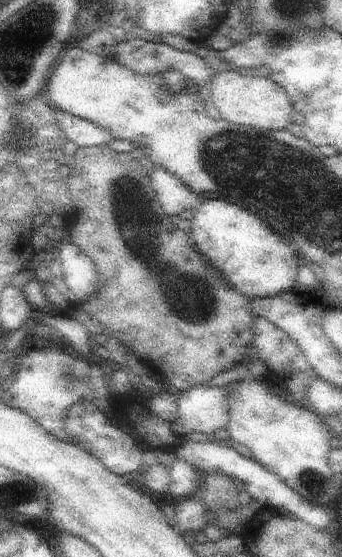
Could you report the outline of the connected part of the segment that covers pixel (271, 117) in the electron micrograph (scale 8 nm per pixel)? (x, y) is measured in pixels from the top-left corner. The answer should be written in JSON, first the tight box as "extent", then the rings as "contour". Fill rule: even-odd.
{"extent":[208,70,294,131],"contour":[[[240,70],[225,71],[217,73],[212,78],[209,86],[211,94],[208,100],[217,108],[221,114],[221,118],[226,121],[254,129],[263,129],[264,131],[287,129],[287,126],[292,123],[291,116],[293,116],[294,106],[292,105],[291,99],[286,91],[274,80],[271,80],[269,76],[253,76],[247,71]]]}

